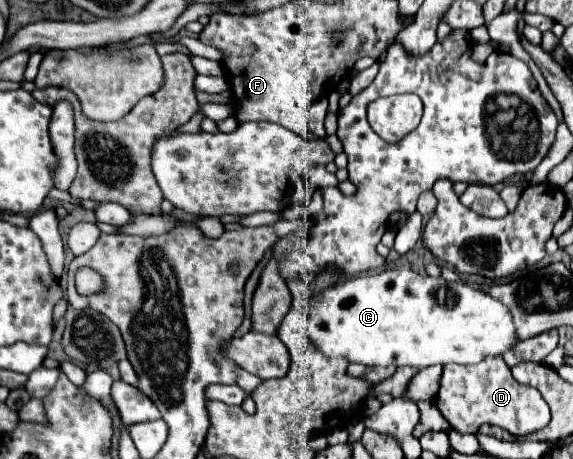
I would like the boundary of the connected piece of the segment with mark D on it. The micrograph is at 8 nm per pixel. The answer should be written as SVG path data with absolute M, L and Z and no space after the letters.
M486 358L470 366L444 366L434 404L450 426L462 434L478 432L482 424L492 424L508 430L514 438L520 438L542 430L550 422L550 408L546 406L542 394L516 382L502 358Z

